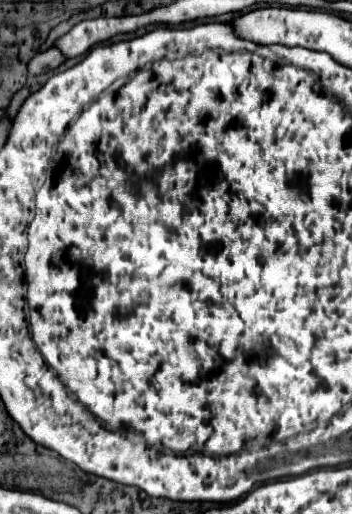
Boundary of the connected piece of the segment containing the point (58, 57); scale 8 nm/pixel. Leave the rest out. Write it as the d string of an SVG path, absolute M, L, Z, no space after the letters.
M50 47L42 53L38 53L32 61L30 61L30 73L32 75L42 75L42 73L48 73L50 69L58 67L64 63L64 55L62 51L58 51L58 47Z

